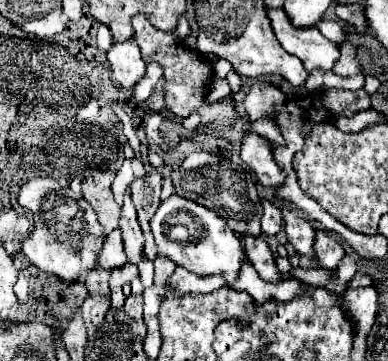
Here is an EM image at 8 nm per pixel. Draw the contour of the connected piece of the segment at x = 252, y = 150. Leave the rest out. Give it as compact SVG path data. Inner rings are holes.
M247 130L243 134L241 160L257 174L257 178L259 178L259 182L263 186L275 188L275 186L283 184L285 176L283 176L281 168L273 160L273 152L271 152L269 140L261 138L259 134L255 134L251 130Z

